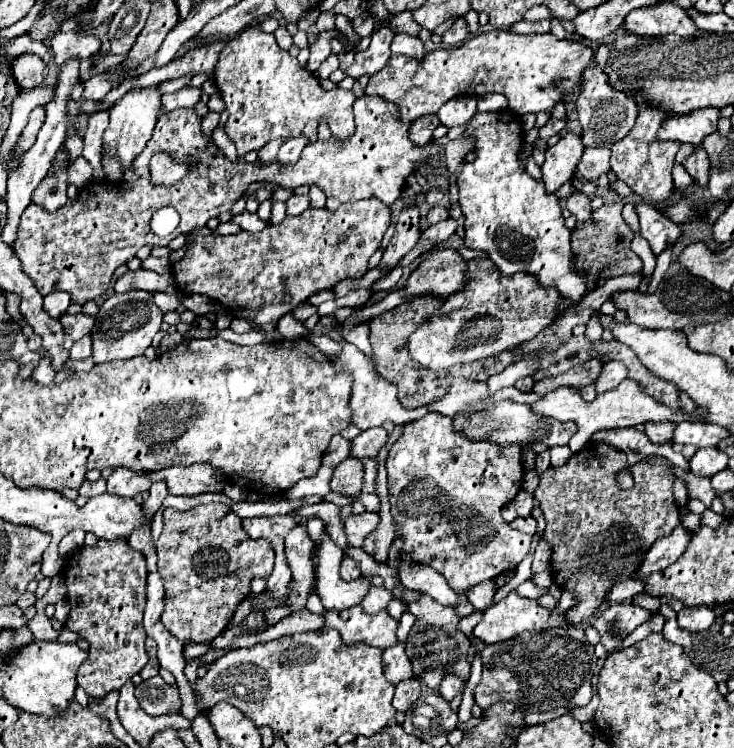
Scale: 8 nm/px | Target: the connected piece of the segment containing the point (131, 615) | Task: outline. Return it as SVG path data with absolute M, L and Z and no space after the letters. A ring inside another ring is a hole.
M127 538L115 540L99 540L95 546L83 546L75 554L71 554L63 568L65 586L67 586L67 602L71 606L71 614L65 622L65 628L77 632L81 638L89 640L89 656L77 670L77 682L85 688L91 696L105 696L111 690L119 690L131 676L139 674L141 668L147 664L147 650L145 650L145 628L143 628L143 608L145 608L145 556L133 550L127 544ZM87 600L95 600L87 606Z

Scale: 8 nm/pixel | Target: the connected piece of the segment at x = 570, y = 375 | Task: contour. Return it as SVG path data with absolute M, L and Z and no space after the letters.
M589 360L585 364L577 364L567 374L561 374L561 376L555 376L555 378L545 378L545 382L537 382L533 392L545 394L545 392L551 392L551 390L567 386L567 384L569 384L569 388L581 390L589 384L595 384L595 380L601 372L601 366L603 366L601 360Z

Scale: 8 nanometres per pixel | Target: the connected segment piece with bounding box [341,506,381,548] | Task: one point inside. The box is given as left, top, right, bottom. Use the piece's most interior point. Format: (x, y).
(359, 527)

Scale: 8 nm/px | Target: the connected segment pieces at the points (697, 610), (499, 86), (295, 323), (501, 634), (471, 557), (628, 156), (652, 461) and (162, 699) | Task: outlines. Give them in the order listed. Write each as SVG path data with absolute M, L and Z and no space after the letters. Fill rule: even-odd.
M685 606L681 612L677 612L677 622L681 628L699 632L707 630L715 620L715 614L709 606Z
M491 30L483 32L469 42L465 42L459 48L439 48L427 52L421 60L407 58L407 56L391 56L387 66L373 74L365 86L365 94L375 94L385 98L387 102L393 102L399 108L401 122L411 124L413 120L427 116L427 114L437 114L437 110L451 98L459 94L503 94L509 102L509 110L517 114L527 114L527 112L551 112L557 100L563 100L567 92L575 88L577 82L581 82L583 70L591 64L593 60L593 50L581 42L571 42L571 40L555 40L555 36L549 34L513 34L509 30Z
M285 314L285 316L279 320L277 330L279 330L279 334L281 334L283 338L287 338L287 340L305 338L305 336L309 334L309 330L305 328L305 324L299 322L299 320L295 320L291 314Z
M509 592L501 602L483 612L483 620L475 626L473 636L481 638L485 644L503 642L527 630L543 630L549 614L551 612L537 600L523 598L517 592Z
M427 414L403 426L401 436L389 450L385 468L389 478L391 516L401 524L401 558L409 562L423 562L443 574L447 584L457 594L457 616L471 616L475 608L467 598L467 590L481 584L483 580L491 580L509 570L515 570L531 550L533 536L513 530L501 518L501 508L521 490L521 446L513 444L509 448L501 448L489 442L469 442L463 438L463 434L453 430L451 418L441 414Z
M633 94L633 96L635 96L635 102L639 106L639 116L637 116L633 130L621 142L611 146L611 152L613 152L611 170L641 198L653 200L655 204L663 204L669 200L669 196L673 192L671 168L675 162L675 154L679 150L679 142L657 140L655 134L657 134L661 122L665 120L665 112L645 106L645 102L641 102L639 94Z
M589 442L589 446L573 454L573 458L565 466L547 468L543 472L541 484L535 490L535 498L541 502L541 510L547 520L543 538L553 548L551 576L555 584L575 592L579 598L579 604L575 604L565 614L575 626L597 614L597 608L601 606L611 586L635 578L633 570L637 570L637 562L645 558L649 546L653 546L657 538L669 536L679 526L681 518L673 498L675 474L671 472L671 466L673 464L661 456L649 456L637 464L629 464L625 452L617 450L615 446L603 442ZM621 470L629 470L633 476L633 486L629 490L623 490L617 484L617 474Z
M159 674L149 680L143 680L135 688L135 696L139 700L139 706L151 716L175 714L181 708L179 688L165 684L165 680Z

